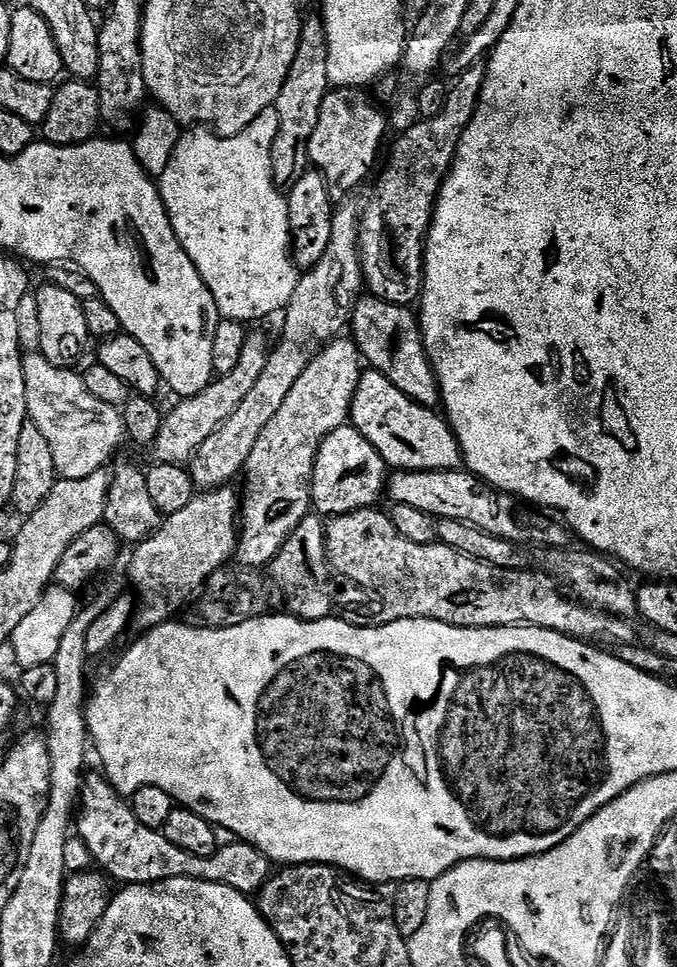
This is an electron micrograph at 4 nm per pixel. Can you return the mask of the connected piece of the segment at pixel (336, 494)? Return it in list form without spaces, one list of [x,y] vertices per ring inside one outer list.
[[[345,426],[334,430],[318,452],[312,475],[312,507],[325,518],[356,512],[359,508],[376,508],[385,495],[390,469],[384,459],[366,442],[357,428]]]

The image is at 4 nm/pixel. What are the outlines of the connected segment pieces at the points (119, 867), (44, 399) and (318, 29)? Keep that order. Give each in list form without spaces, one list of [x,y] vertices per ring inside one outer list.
[[[103,774],[91,776],[89,775],[82,784],[82,803],[78,808],[78,824],[80,820],[78,835],[86,842],[93,861],[113,881],[121,880],[119,883],[127,886],[130,884],[157,884],[163,880],[173,880],[174,878],[190,878],[191,880],[205,880],[222,886],[230,886],[244,896],[251,897],[253,894],[259,893],[262,885],[272,875],[274,871],[273,861],[267,860],[253,844],[243,842],[221,843],[216,852],[209,856],[190,854],[186,850],[182,850],[182,846],[174,846],[174,842],[170,842],[164,837],[163,831],[142,826],[142,822],[138,822],[138,818],[134,818],[131,803],[121,795],[107,776]]]
[[[28,354],[24,356],[24,377],[26,378],[26,406],[28,407],[28,418],[31,424],[38,426],[38,430],[42,430],[42,435],[46,437],[46,442],[50,442],[50,451],[54,453],[54,466],[56,467],[57,477],[61,480],[81,480],[82,478],[86,478],[86,474],[94,474],[98,469],[105,467],[105,465],[109,463],[107,460],[119,450],[120,443],[125,443],[126,440],[124,418],[121,409],[116,408],[112,404],[107,404],[106,402],[98,402],[98,398],[94,398],[94,394],[90,394],[86,390],[86,382],[79,371],[54,366],[50,362],[46,362],[46,358],[39,354]]]
[[[314,14],[300,25],[300,41],[298,54],[294,54],[294,62],[290,66],[290,74],[286,74],[286,82],[282,82],[282,90],[278,94],[274,107],[278,110],[278,134],[274,138],[272,147],[272,173],[276,175],[276,187],[289,190],[295,186],[310,169],[308,147],[310,134],[318,127],[318,114],[322,114],[322,102],[326,98],[330,87],[327,80],[327,34],[326,26],[319,15]]]

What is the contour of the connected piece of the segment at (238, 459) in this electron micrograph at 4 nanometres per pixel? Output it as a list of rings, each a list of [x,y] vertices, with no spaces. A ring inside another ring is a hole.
[[[352,198],[335,205],[326,254],[322,255],[316,266],[305,271],[296,283],[294,294],[282,316],[284,333],[268,353],[266,370],[262,370],[261,377],[254,382],[253,389],[246,394],[238,410],[234,410],[234,414],[230,414],[230,418],[226,418],[226,422],[222,422],[222,426],[210,434],[210,438],[198,448],[190,461],[190,471],[197,489],[211,490],[231,485],[232,479],[247,469],[254,442],[258,442],[262,430],[266,430],[274,414],[278,414],[282,402],[286,402],[286,394],[290,394],[298,378],[302,378],[302,370],[306,370],[317,351],[316,340],[331,342],[343,333],[340,332],[343,328],[345,331],[349,327],[352,311],[356,309],[366,288],[360,261],[361,211],[361,205],[356,205]]]

